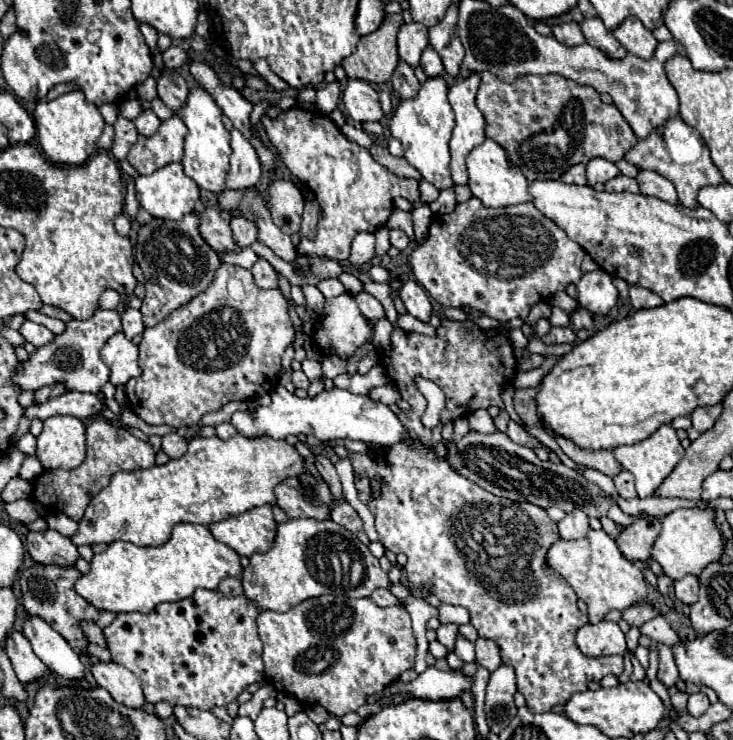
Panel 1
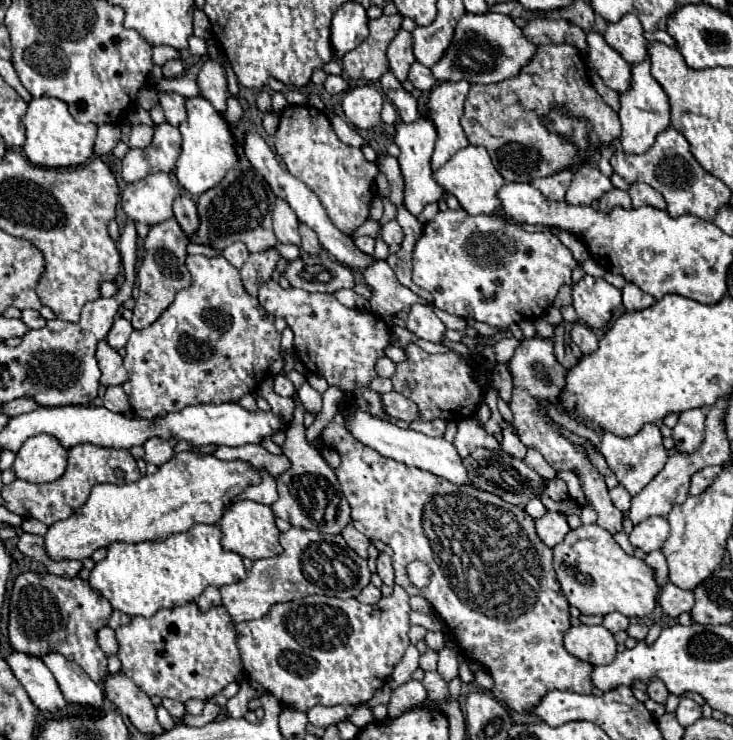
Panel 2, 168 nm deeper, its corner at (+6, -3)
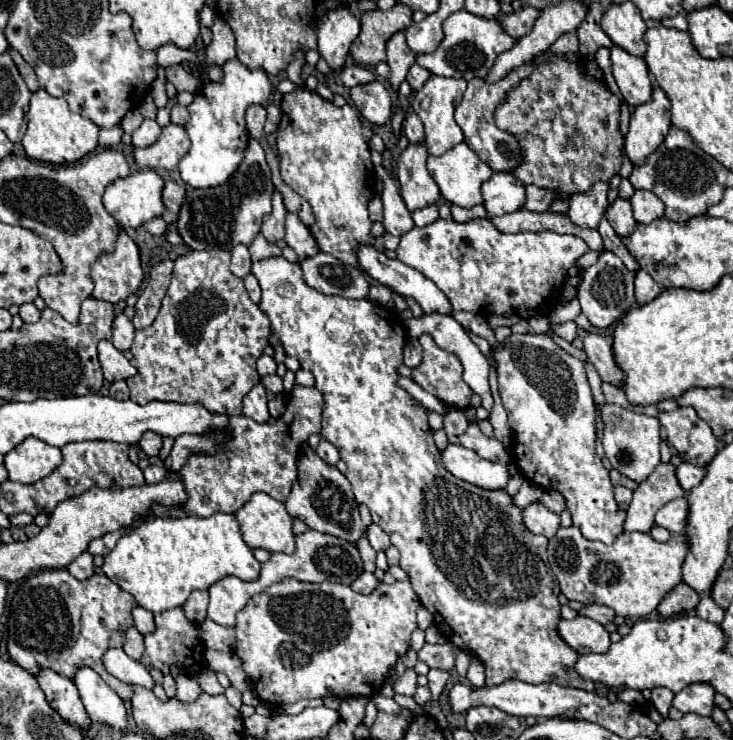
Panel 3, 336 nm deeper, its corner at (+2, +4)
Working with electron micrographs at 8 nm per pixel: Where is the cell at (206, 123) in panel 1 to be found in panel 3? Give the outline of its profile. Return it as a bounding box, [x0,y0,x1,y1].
[178,59,272,187]

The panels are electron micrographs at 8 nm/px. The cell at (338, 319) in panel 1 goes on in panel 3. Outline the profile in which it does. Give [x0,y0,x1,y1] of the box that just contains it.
[252,257,594,691]

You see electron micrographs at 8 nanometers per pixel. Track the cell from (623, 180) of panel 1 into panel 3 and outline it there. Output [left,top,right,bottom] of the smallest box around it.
[606,197,636,237]

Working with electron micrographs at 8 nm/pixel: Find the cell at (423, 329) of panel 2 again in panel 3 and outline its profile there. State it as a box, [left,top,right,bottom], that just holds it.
[404,311,494,411]

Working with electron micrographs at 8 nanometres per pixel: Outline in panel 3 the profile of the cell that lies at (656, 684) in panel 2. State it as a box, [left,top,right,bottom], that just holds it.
[652,687,674,717]

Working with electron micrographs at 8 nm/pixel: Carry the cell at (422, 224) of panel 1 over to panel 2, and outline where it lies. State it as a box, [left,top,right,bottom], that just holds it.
[394,116,444,216]

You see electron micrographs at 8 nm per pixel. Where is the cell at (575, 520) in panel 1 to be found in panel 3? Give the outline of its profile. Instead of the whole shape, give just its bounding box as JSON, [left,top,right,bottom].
[524,503,560,539]

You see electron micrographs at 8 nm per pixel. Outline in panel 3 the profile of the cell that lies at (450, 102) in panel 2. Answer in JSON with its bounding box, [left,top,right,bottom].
[412,75,468,155]

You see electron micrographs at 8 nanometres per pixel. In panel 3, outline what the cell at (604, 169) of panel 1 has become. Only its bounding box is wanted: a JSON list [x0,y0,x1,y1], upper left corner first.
[568,181,610,227]

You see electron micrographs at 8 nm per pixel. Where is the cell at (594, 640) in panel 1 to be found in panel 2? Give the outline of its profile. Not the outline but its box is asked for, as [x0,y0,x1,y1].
[564,626,616,664]

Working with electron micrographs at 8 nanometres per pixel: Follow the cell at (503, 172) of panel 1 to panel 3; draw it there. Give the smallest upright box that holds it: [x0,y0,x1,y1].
[428,143,494,209]

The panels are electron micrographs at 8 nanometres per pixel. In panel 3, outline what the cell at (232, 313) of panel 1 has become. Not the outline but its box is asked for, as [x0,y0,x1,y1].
[126,249,270,415]

